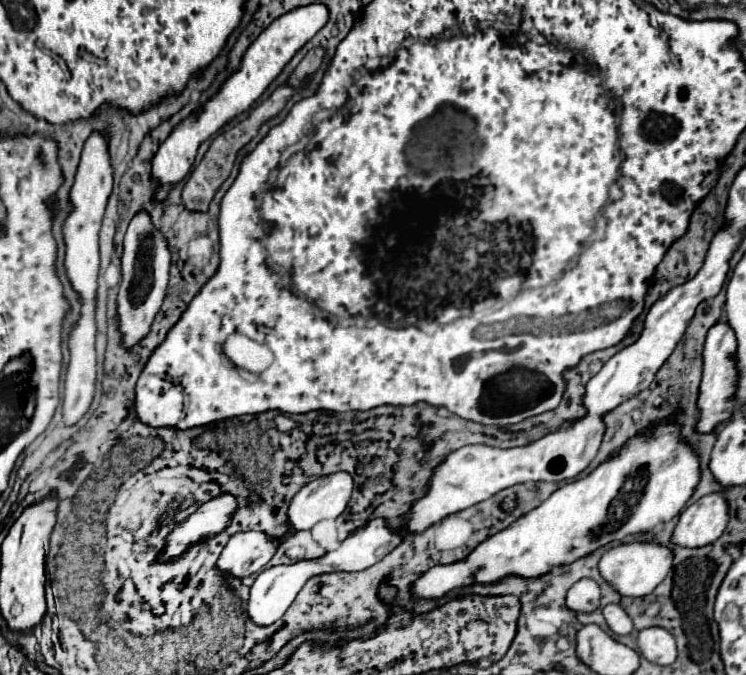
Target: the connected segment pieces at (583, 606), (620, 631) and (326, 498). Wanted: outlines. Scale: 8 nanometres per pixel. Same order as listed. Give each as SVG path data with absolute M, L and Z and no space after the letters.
M593 579L577 581L567 593L567 607L573 611L593 611L599 605L599 585Z
M611 603L611 605L603 607L603 615L605 615L607 625L611 627L613 633L617 633L617 635L627 635L627 633L631 633L631 629L633 629L631 617L629 617L619 605Z
M349 473L317 477L301 487L287 507L289 529L311 529L317 521L339 517L353 493Z

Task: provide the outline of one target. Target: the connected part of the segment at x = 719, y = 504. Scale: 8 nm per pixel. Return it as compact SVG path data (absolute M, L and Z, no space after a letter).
M709 493L689 505L673 531L673 543L703 547L719 539L729 521L729 503L721 493Z

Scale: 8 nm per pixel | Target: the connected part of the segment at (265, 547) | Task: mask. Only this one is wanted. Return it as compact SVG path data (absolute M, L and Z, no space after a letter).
M265 531L235 533L223 549L217 567L225 575L247 577L261 571L277 551L277 541Z

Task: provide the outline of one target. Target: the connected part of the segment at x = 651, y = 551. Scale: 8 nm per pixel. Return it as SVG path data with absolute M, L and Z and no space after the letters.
M633 541L621 543L609 551L599 561L601 575L621 593L627 597L645 597L649 595L673 569L673 551L655 541Z

